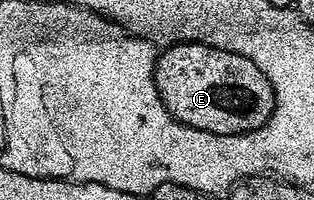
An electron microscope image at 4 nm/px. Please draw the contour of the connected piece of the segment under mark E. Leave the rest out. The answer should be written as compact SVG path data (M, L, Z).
M175 42L164 48L167 49L163 53L160 51L155 61L155 85L167 113L179 124L232 136L257 130L271 117L275 109L273 86L269 86L269 78L265 78L265 74L261 74L261 70L253 66L249 58L241 58L241 54L233 54L229 50L217 50L213 44Z

